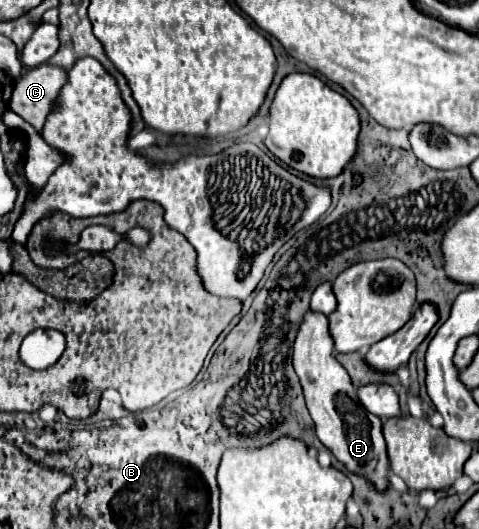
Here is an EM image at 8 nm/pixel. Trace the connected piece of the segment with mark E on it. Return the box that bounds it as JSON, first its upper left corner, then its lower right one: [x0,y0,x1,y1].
[292,310,390,492]

